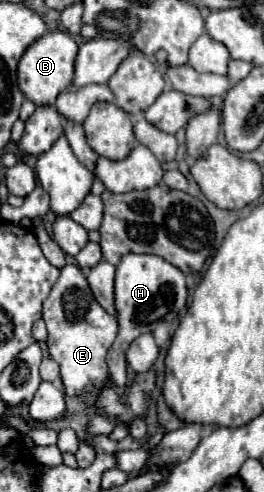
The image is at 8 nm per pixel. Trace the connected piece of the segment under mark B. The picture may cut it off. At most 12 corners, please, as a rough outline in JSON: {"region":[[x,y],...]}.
{"region":[[64,31],[34,41],[18,85],[36,105],[54,105],[72,85],[78,43]]}

